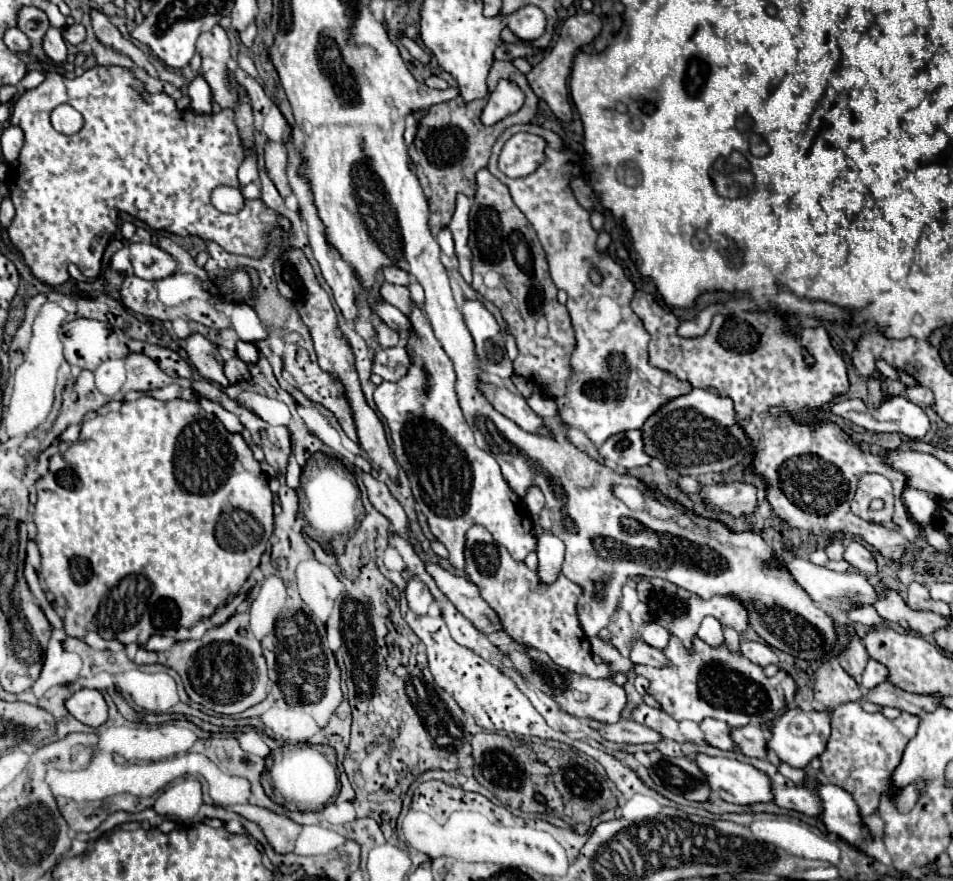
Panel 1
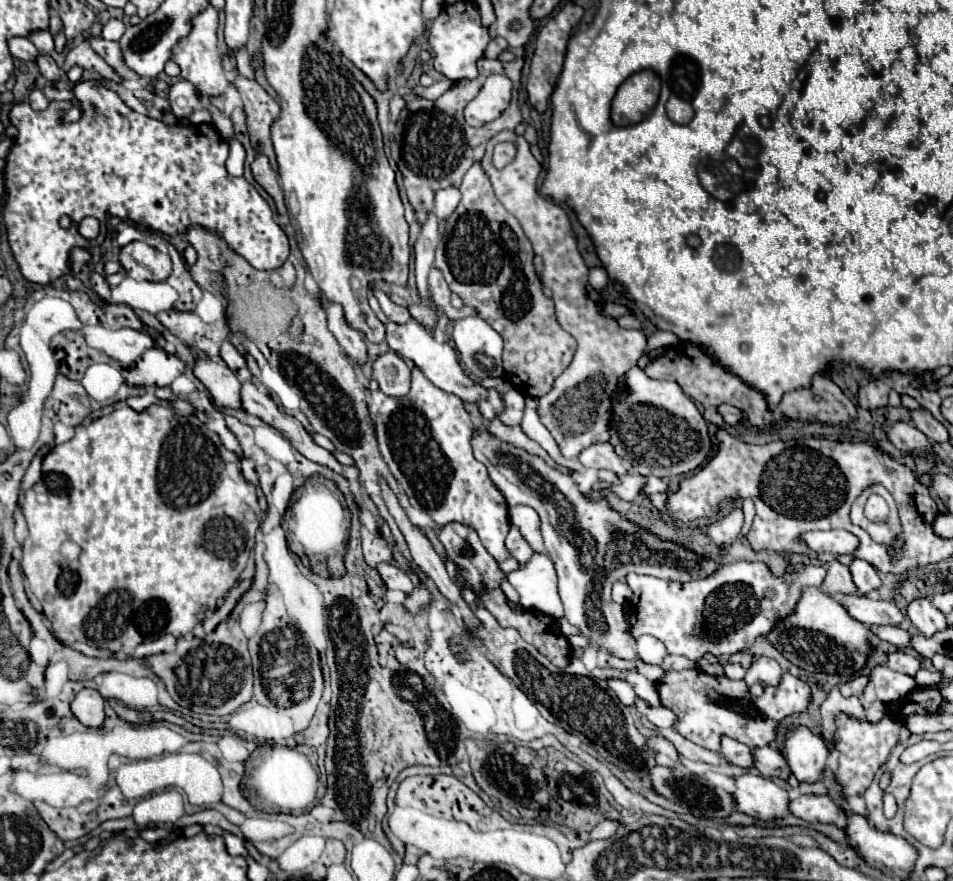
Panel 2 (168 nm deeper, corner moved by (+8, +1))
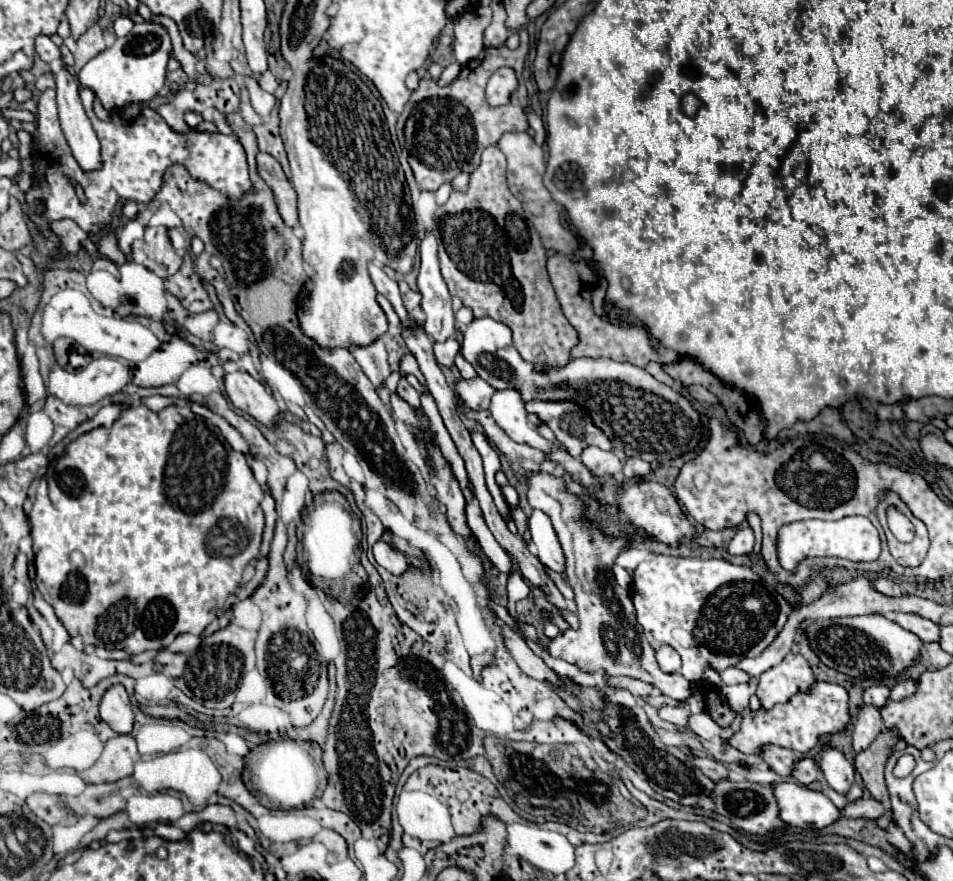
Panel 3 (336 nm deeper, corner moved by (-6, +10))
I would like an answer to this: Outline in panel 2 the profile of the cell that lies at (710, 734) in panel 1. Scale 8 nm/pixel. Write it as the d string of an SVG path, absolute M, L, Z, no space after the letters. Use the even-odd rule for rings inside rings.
M727 735L721 737L721 755L739 767L753 767L753 759L751 759L751 749Z

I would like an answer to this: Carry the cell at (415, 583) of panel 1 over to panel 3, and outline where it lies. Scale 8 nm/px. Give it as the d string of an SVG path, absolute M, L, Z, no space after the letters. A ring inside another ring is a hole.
M375 542L373 544L373 556L375 556L375 562L383 568L387 568L391 574L399 574L399 572L405 572L409 562L405 558L405 554L401 554L397 548L393 548L391 544L387 542Z

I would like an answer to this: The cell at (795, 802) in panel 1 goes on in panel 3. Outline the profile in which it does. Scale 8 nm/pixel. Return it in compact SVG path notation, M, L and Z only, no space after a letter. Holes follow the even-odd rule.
M861 798L855 804L847 804L841 810L841 814L845 818L873 818L873 820L877 820L885 814L885 806L873 798Z

